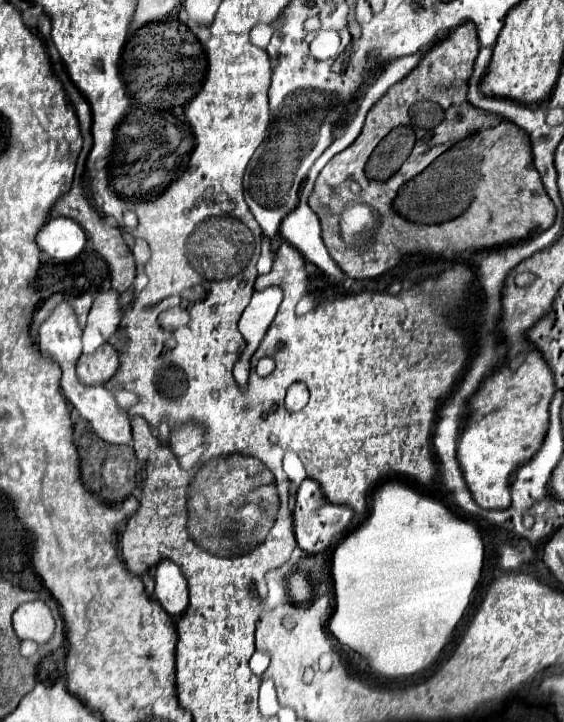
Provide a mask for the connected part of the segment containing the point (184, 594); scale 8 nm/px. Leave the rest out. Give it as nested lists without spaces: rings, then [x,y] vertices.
[[[160,562],[156,568],[156,590],[154,590],[158,602],[162,608],[176,616],[182,614],[188,606],[188,590],[186,590],[186,580],[178,566],[172,562]]]

